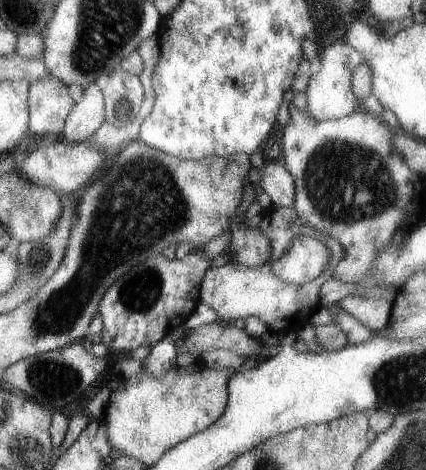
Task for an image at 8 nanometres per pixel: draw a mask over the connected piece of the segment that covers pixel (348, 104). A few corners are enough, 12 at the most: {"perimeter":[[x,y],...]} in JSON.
{"perimeter":[[341,42],[319,54],[306,86],[306,112],[317,121],[358,110],[352,74],[364,61]]}

